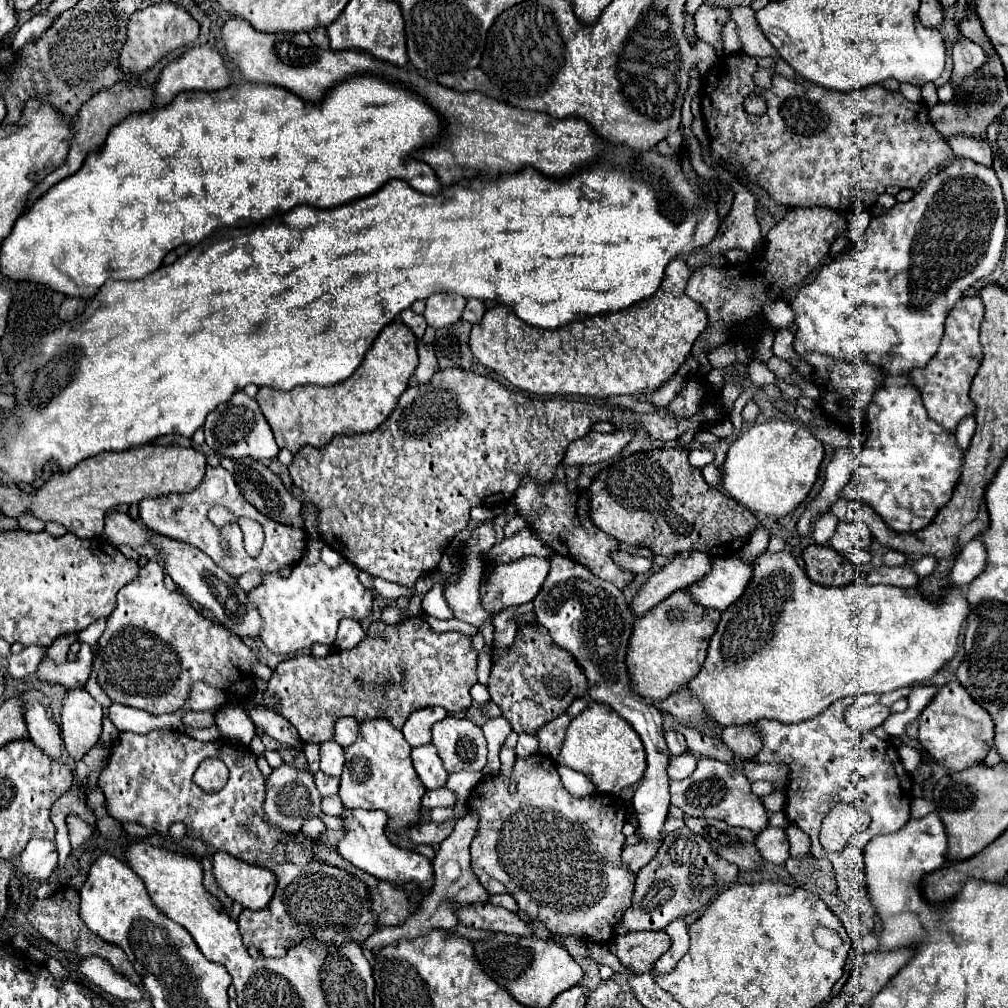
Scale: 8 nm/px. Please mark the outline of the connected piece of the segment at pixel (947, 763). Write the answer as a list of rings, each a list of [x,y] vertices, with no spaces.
[[[955,680],[943,686],[931,704],[917,718],[919,722],[919,744],[939,766],[959,772],[977,762],[983,762],[987,752],[993,748],[993,720],[991,716],[965,692],[965,688]]]

